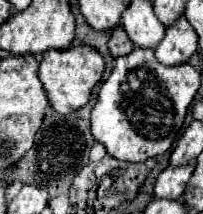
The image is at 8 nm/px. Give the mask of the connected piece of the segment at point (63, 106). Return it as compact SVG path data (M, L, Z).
M77 45L69 49L51 49L43 55L41 67L39 67L39 79L43 81L43 87L47 91L49 103L57 113L69 113L73 109L83 107L89 101L89 95L93 87L101 81L105 71L105 61L101 53L91 45Z

